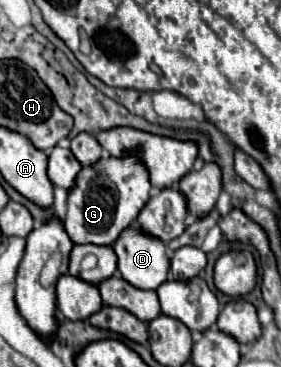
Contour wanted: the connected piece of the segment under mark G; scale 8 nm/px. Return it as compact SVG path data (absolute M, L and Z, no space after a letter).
M135 156L101 158L93 166L85 166L77 176L77 186L69 192L67 214L63 218L65 232L73 244L97 244L111 246L121 230L129 228L145 202L149 200L149 174Z

